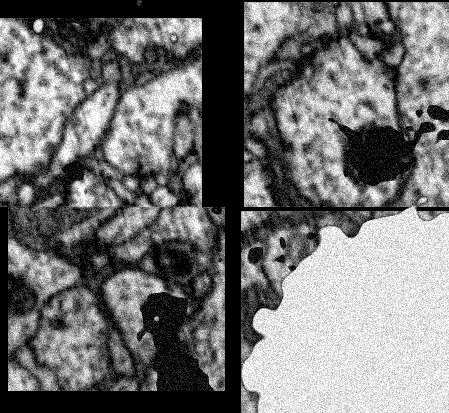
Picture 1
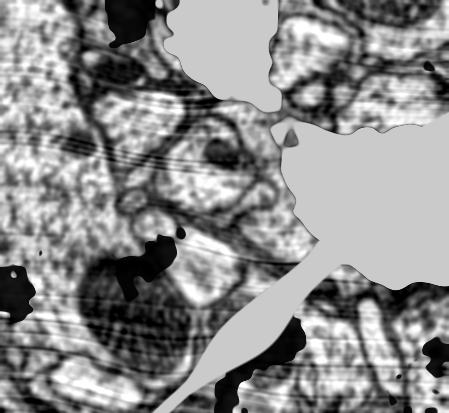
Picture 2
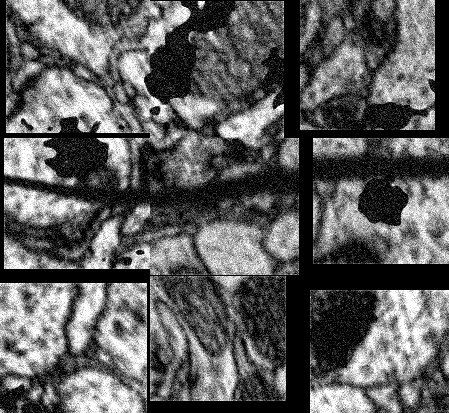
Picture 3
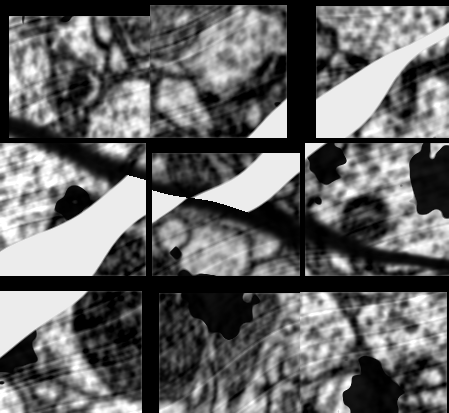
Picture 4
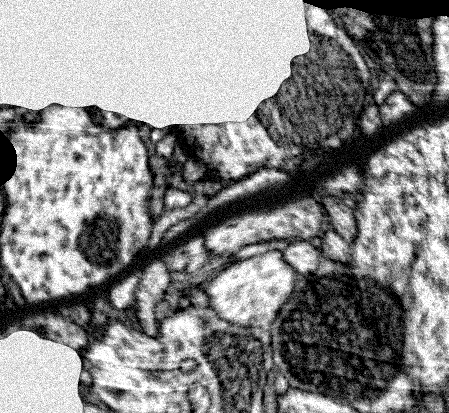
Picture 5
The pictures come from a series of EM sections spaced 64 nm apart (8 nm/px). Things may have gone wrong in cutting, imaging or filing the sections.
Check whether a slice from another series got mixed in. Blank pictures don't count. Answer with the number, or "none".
none

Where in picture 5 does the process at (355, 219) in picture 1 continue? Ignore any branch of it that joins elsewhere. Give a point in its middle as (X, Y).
(337, 249)

